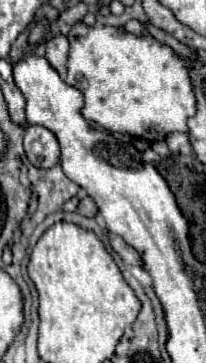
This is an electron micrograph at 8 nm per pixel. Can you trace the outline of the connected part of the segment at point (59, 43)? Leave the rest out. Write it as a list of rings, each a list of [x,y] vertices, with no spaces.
[[[58,35],[46,43],[46,59],[60,73],[60,77],[64,77],[68,59],[68,39],[64,35]]]

